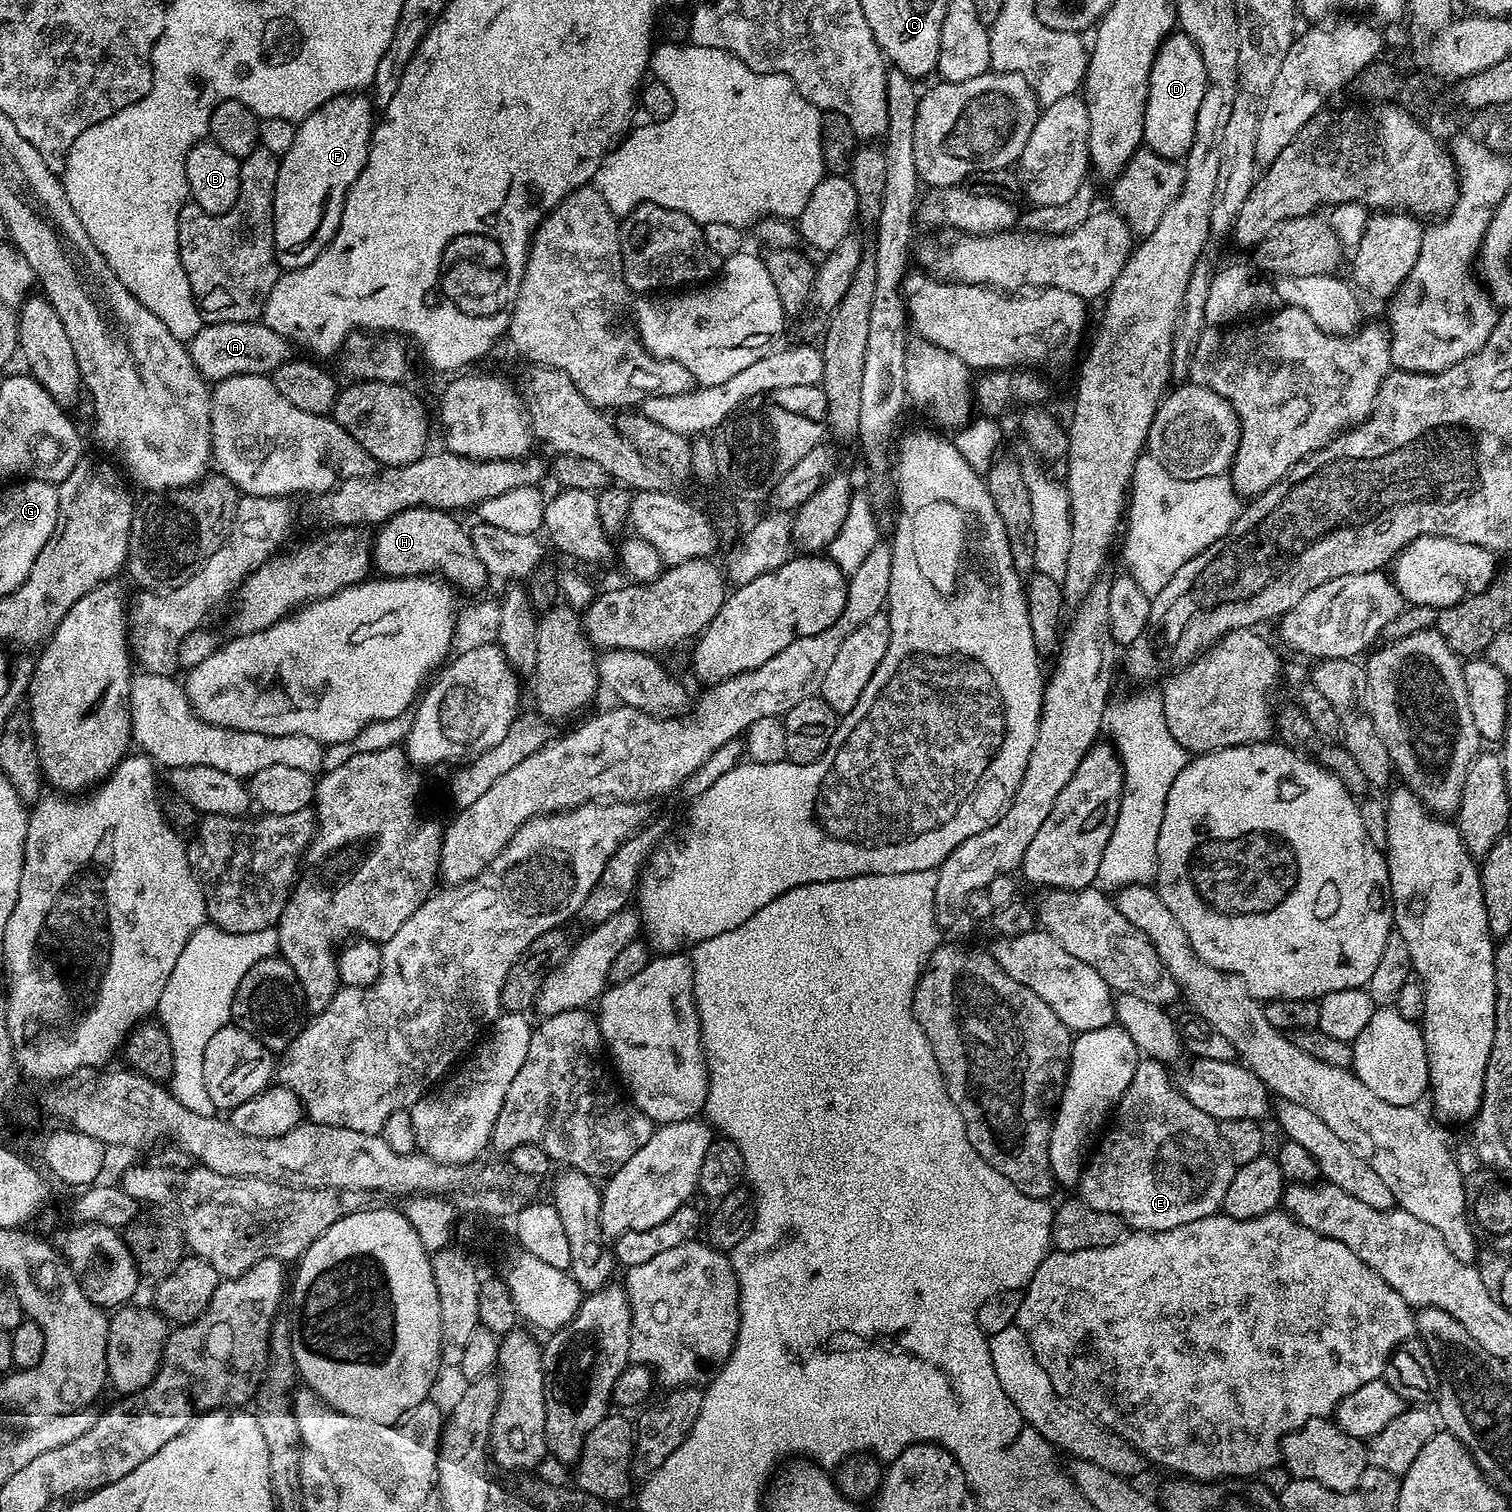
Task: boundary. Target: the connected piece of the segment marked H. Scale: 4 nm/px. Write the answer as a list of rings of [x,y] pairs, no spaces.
[[[407,508],[398,514],[394,514],[389,520],[379,525],[377,536],[374,536],[372,544],[372,563],[375,571],[381,577],[393,576],[427,576],[435,574],[443,578],[453,589],[461,588],[464,592],[480,592],[484,583],[490,580],[486,566],[472,552],[472,540],[467,531],[460,529],[460,524],[452,520],[453,513],[439,508]]]

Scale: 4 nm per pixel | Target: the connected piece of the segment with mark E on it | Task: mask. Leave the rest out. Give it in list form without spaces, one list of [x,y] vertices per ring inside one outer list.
[[[1151,1058],[1141,1059],[1140,1065],[1134,1070],[1134,1078],[1130,1082],[1126,1094],[1120,1099],[1119,1105],[1115,1109],[1114,1120],[1116,1116],[1116,1125],[1112,1129],[1109,1127],[1103,1133],[1103,1136],[1105,1135],[1104,1141],[1101,1142],[1100,1149],[1093,1156],[1091,1153],[1090,1159],[1085,1163],[1084,1173],[1080,1175],[1078,1185],[1079,1199],[1086,1201],[1090,1206],[1094,1206],[1094,1210],[1106,1210],[1110,1214],[1119,1216],[1125,1225],[1145,1232],[1170,1230],[1174,1226],[1185,1224],[1191,1220],[1217,1215],[1221,1211],[1226,1198],[1226,1190],[1230,1190],[1230,1178],[1234,1171],[1232,1157],[1228,1155],[1228,1149],[1224,1147],[1224,1140],[1217,1132],[1217,1121],[1212,1120],[1210,1114],[1202,1114],[1202,1110],[1198,1106],[1194,1106],[1194,1102],[1190,1102],[1190,1098],[1186,1098],[1184,1093],[1180,1091],[1174,1076],[1171,1076],[1164,1068],[1167,1067],[1161,1061]]]

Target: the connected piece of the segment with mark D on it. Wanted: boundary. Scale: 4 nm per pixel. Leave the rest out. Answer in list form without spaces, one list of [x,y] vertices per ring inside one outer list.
[[[1176,30],[1164,39],[1152,67],[1148,109],[1144,115],[1143,143],[1167,160],[1179,161],[1187,157],[1194,142],[1196,115],[1202,106],[1204,91],[1208,89],[1206,66],[1202,54],[1186,33]]]

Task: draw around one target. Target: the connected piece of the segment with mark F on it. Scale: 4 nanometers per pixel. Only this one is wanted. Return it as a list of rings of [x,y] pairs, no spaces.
[[[345,94],[328,100],[296,124],[294,142],[290,150],[286,150],[286,154],[280,157],[278,182],[274,186],[274,250],[276,263],[281,269],[305,268],[314,262],[314,258],[318,258],[318,254],[322,254],[322,250],[334,238],[350,186],[368,164],[368,147],[374,127],[372,112],[374,104],[367,95]]]

